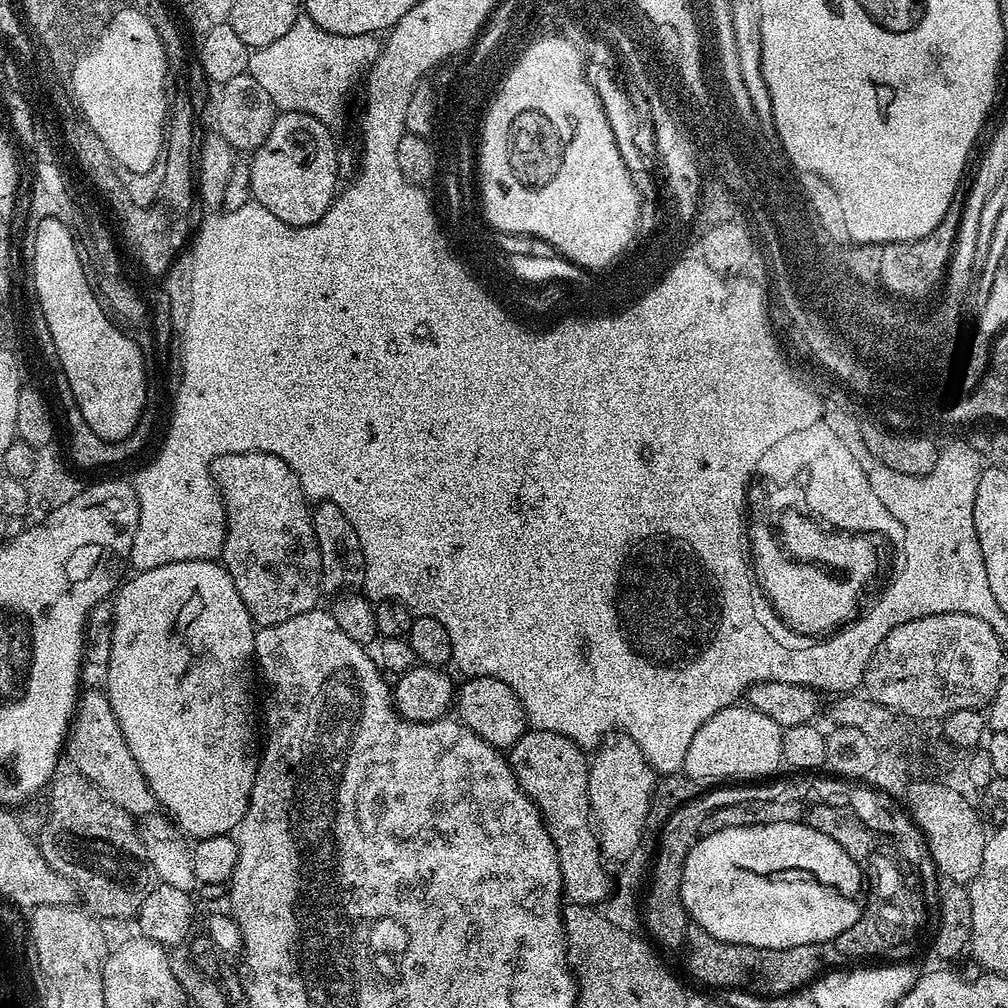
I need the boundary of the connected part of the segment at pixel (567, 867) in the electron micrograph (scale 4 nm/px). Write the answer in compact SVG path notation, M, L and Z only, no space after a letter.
M532 728L525 731L522 738L518 738L518 742L507 753L507 757L518 786L536 803L536 809L540 812L546 830L558 850L558 862L560 863L562 882L564 883L564 896L573 904L603 905L610 896L610 874L608 878L608 872L603 868L605 865L602 863L598 833L592 819L592 807L588 797L588 766L590 760L585 749L579 748L574 741L562 734Z

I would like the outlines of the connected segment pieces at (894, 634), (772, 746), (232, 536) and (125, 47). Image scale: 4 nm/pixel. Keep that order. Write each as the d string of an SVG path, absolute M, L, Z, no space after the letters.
M965 612L934 614L926 618L914 618L910 622L902 622L898 626L894 626L894 630L890 630L890 634L886 634L886 638L882 638L882 642L878 642L878 650L874 650L874 654L864 671L862 688L869 700L873 700L890 710L899 712L901 716L906 716L913 722L921 722L920 720L936 720L936 722L940 722L943 721L946 714L950 714L954 710L966 710L967 708L983 709L991 703L992 697L999 688L1000 678L1006 671L1004 648L1000 644L1003 644L1001 636L994 634L994 630L989 624L982 622L982 618L974 618Z
M733 706L718 710L714 718L710 718L690 738L690 750L686 750L684 767L682 772L692 780L705 782L705 780L750 780L746 782L756 782L759 776L768 776L771 772L776 772L782 768L784 759L782 758L782 738L784 729L774 722L774 718L766 718L766 714L758 714L756 708L747 706Z
M231 452L230 454L222 454L214 458L212 463L212 480L216 484L216 489L220 492L221 498L224 500L224 512L228 516L228 525L224 531L222 563L224 569L230 574L230 578L234 578L234 586L238 586L238 594L242 594L242 602L246 602L246 610L250 614L253 624L263 626L265 624L286 622L286 618L294 618L298 614L306 614L310 609L317 607L321 603L320 596L322 597L320 586L322 562L318 554L318 542L314 538L310 501L305 496L298 478L294 474L294 470L290 470L290 466L286 466L286 462L282 462L282 458L278 458L274 454L266 454L265 452Z
M123 12L123 15L115 15L107 27L103 45L96 48L88 59L80 61L70 92L81 116L93 127L95 134L102 138L109 157L117 165L132 170L134 174L146 174L161 154L166 139L170 92L169 89L164 89L164 78L169 75L168 58L159 40L158 30L146 14Z

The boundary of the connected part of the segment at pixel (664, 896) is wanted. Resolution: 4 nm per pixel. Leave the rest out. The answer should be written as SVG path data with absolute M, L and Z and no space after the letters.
M697 798L677 809L666 821L660 834L659 843L656 845L655 863L651 867L651 877L647 882L646 895L642 900L642 924L646 932L648 928L649 934L647 933L647 935L657 945L660 943L664 948L680 948L684 944L684 939L686 939L686 944L690 936L690 917L684 908L682 890L680 889L682 870L684 869L681 862L687 858L690 847L689 841L684 841L684 832L690 831L695 824L697 827L707 815L708 808L702 801L703 799Z

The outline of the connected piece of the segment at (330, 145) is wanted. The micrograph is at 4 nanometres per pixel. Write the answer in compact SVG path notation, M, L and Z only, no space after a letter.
M280 112L274 126L270 126L270 134L266 134L266 142L250 156L251 199L266 206L274 218L282 218L282 222L295 228L318 222L338 195L336 175L340 172L340 160L332 136L333 129L310 114Z

